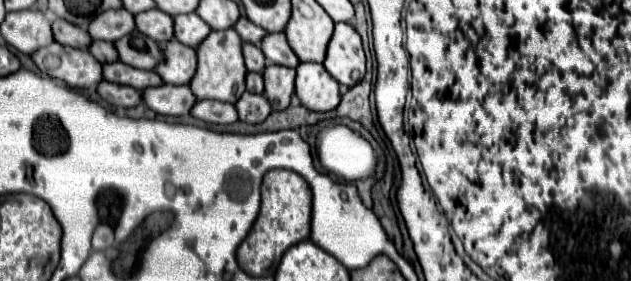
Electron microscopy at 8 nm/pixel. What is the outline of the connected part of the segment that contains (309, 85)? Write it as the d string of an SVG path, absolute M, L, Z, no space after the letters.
M304 62L296 68L296 96L312 112L330 112L340 104L338 82L322 64Z

